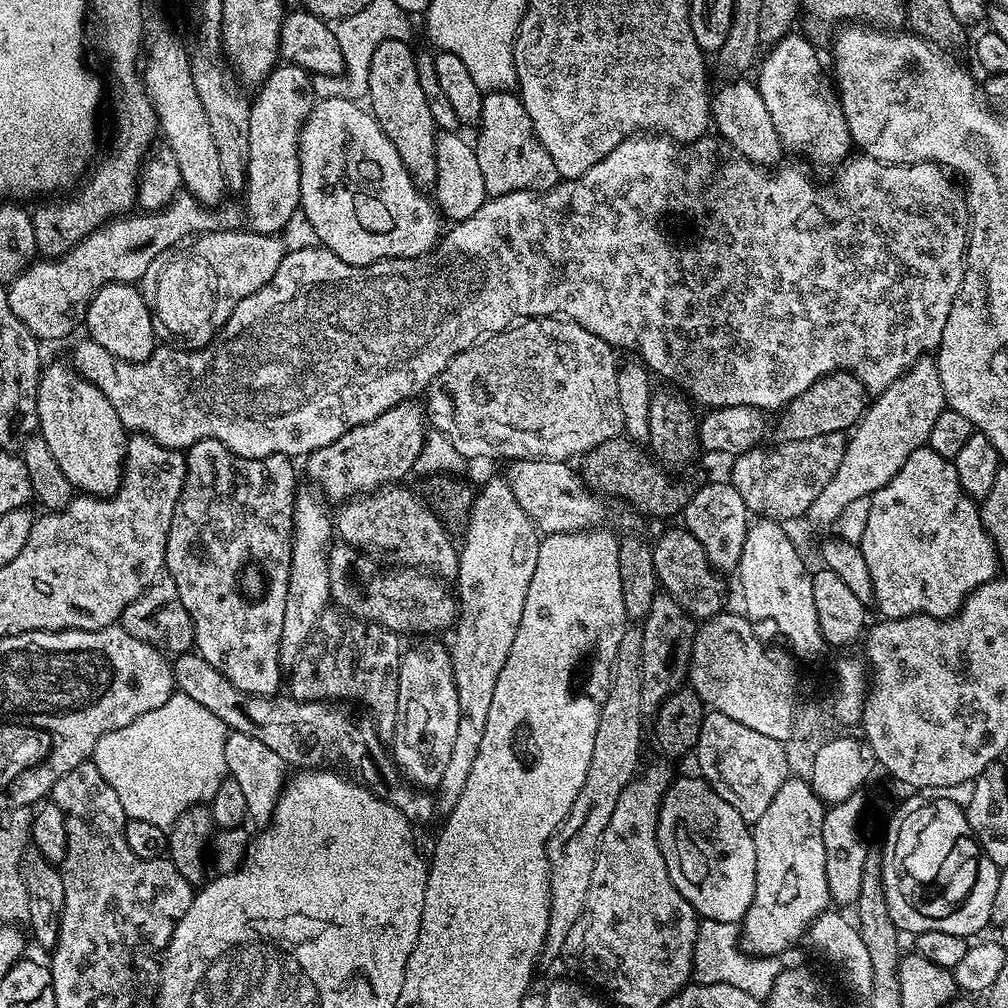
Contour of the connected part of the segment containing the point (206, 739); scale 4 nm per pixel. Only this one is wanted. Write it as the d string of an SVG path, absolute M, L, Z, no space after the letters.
M174 694L158 710L142 714L130 726L98 738L96 748L90 753L98 766L102 778L114 786L118 802L122 802L124 815L128 820L150 822L154 826L168 830L180 815L190 808L211 802L218 786L226 778L226 742L230 730L204 706L198 706L192 698Z

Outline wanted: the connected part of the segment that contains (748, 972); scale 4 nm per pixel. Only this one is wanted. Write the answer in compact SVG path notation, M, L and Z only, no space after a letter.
M704 920L700 925L693 964L693 977L699 984L734 985L760 1000L772 992L773 984L782 971L780 963L777 957L759 957L745 952L740 947L740 934L736 924Z

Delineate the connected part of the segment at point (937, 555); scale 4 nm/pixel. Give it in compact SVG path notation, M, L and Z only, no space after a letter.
M933 448L914 450L902 470L871 498L870 518L866 518L866 530L858 547L866 558L866 570L870 570L874 604L880 607L881 617L901 620L903 616L917 614L937 618L955 616L975 588L996 579L996 545L980 520L977 501L962 490L955 463L942 458Z

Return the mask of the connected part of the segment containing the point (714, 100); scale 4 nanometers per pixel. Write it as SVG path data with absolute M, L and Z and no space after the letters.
M736 78L724 82L720 89L710 96L710 112L714 117L714 128L727 140L736 151L752 164L767 165L772 152L781 151L782 145L778 130L774 130L774 122L770 122L770 110L766 110L766 102L762 102L762 94L755 83L748 78Z

